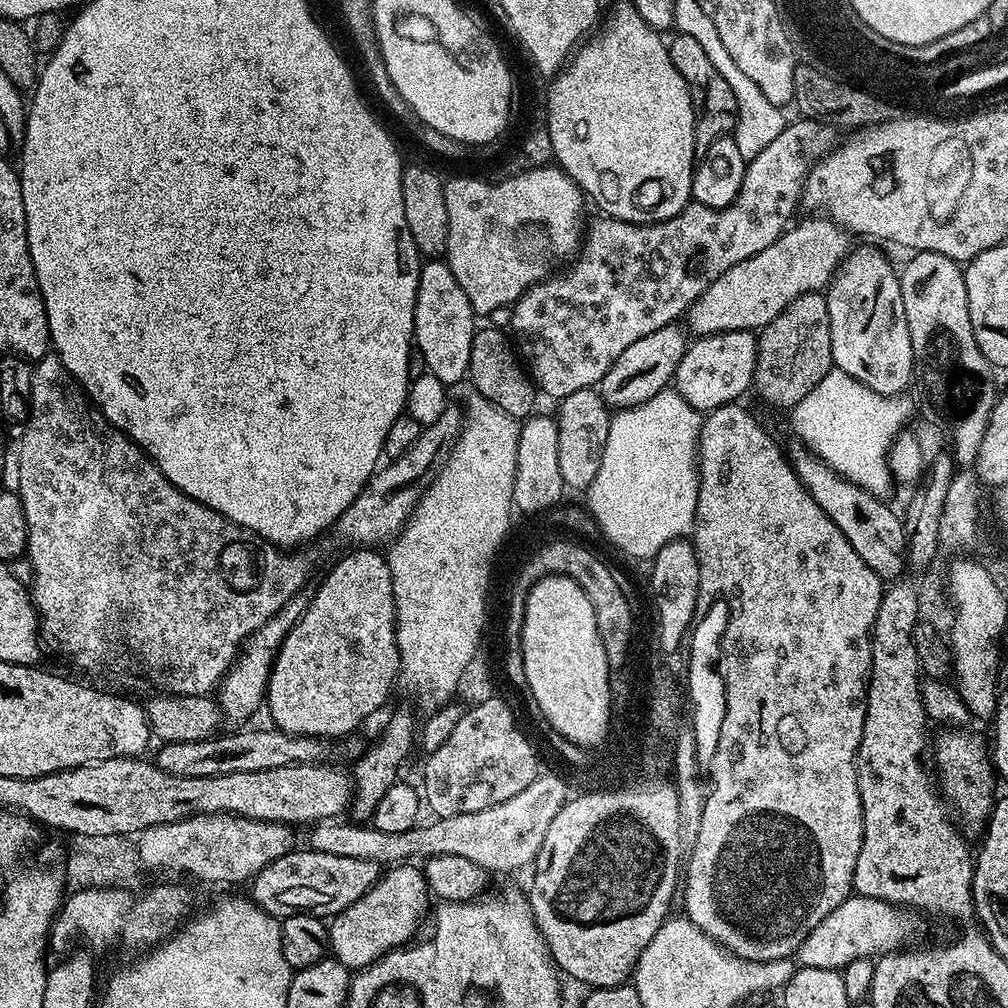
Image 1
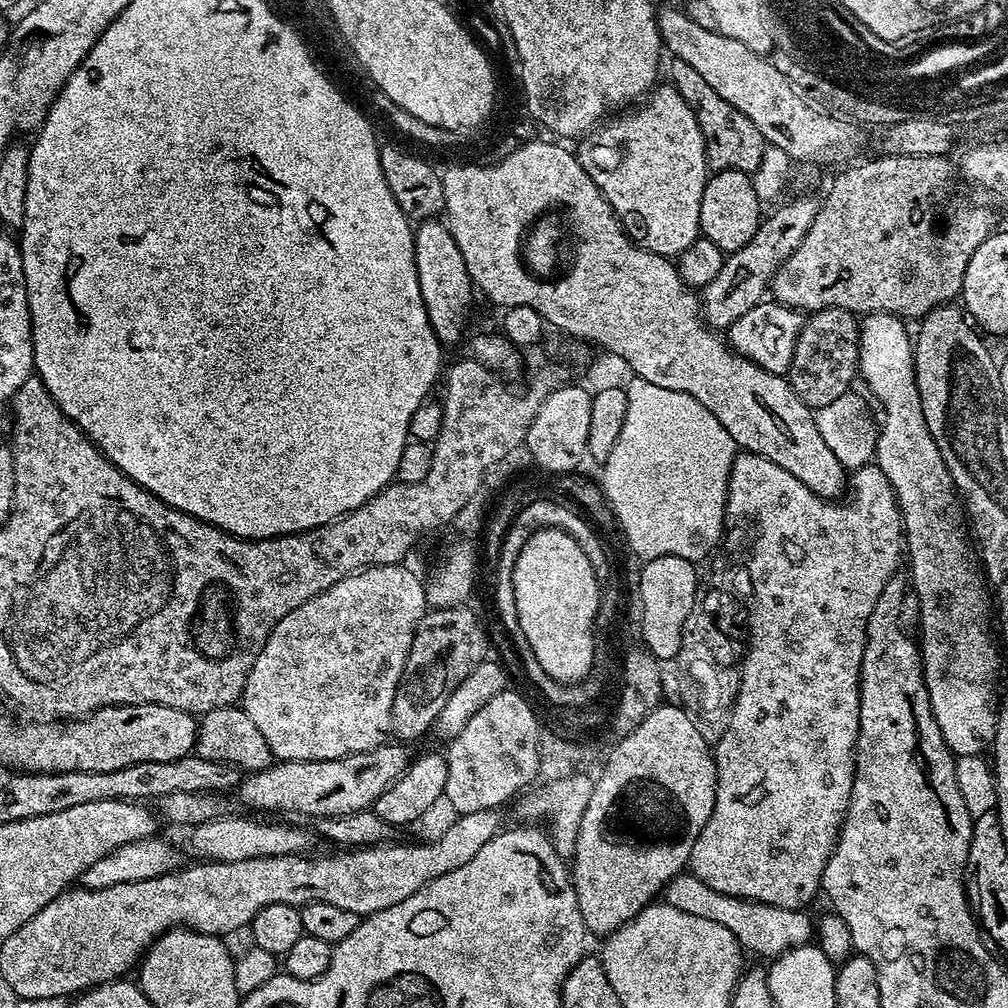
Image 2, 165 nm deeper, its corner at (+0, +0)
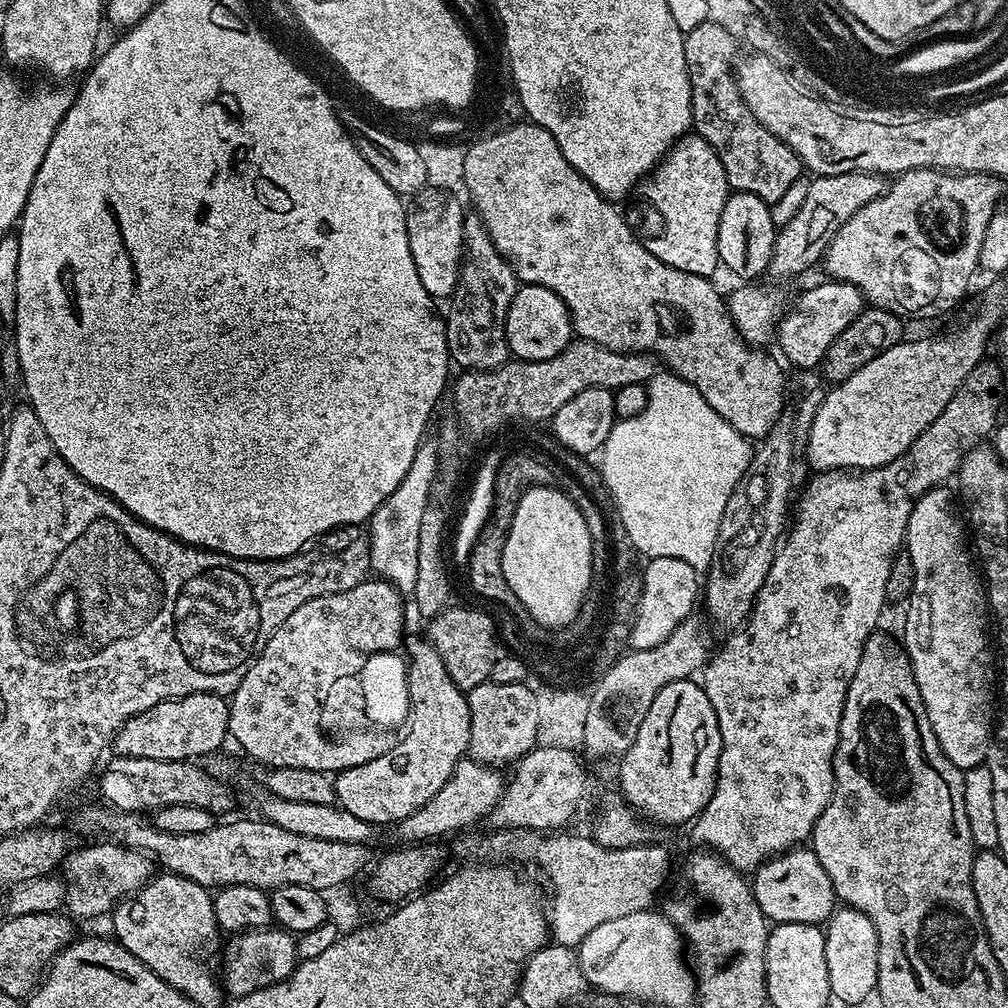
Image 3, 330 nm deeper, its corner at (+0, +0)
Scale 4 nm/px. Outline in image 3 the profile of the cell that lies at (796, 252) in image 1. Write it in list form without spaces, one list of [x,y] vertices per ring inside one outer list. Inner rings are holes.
[[[915,168],[909,172],[899,173],[896,180],[885,187],[884,192],[872,202],[862,206],[843,226],[836,231],[834,238],[828,243],[822,257],[822,265],[828,271],[827,275],[834,280],[841,280],[847,284],[852,284],[863,294],[865,301],[871,307],[881,308],[884,311],[893,312],[901,318],[917,316],[924,320],[927,316],[940,316],[943,312],[948,312],[964,295],[968,292],[968,283],[972,280],[972,275],[980,268],[980,251],[982,250],[982,238],[986,235],[986,226],[990,226],[990,218],[998,210],[996,204],[1000,200],[1001,181],[997,177],[989,176],[982,172],[941,172],[938,168]]]

